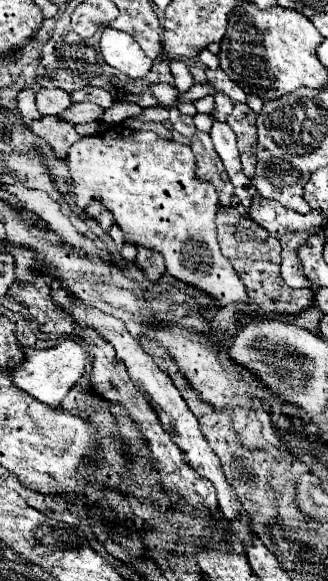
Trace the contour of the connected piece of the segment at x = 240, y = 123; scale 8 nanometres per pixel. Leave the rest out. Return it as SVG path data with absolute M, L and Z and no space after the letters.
M238 102L226 122L238 136L238 150L240 150L244 174L252 178L254 166L256 166L256 140L258 140L256 114L246 102Z

